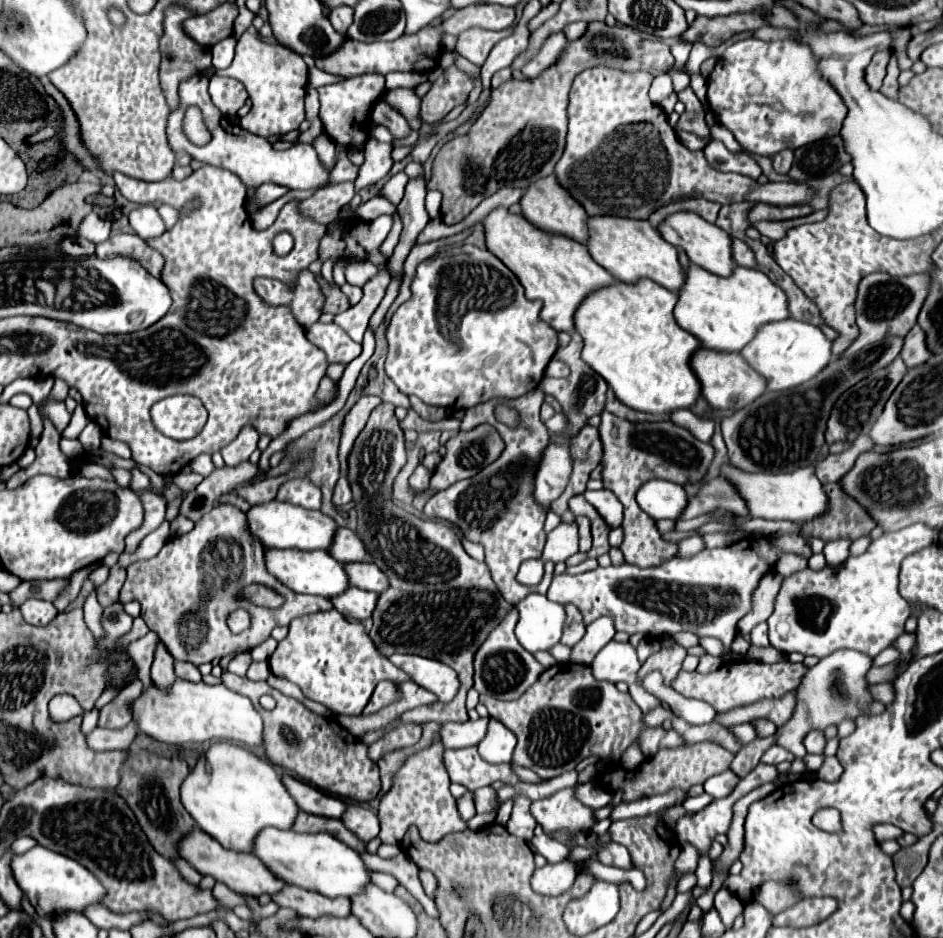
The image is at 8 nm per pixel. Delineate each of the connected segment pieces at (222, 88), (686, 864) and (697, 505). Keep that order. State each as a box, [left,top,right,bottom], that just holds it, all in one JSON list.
[[208,74,248,118],[676,842,698,874],[684,476,748,520]]

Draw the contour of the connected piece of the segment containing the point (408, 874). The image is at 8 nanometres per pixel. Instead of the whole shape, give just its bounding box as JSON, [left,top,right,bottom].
[360,852,438,918]

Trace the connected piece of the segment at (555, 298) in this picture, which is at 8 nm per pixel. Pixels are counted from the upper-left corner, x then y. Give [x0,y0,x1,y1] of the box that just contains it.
[484,208,616,332]

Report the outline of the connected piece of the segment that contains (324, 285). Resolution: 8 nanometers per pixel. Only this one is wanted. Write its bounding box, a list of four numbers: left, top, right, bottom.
[316,274,350,314]

